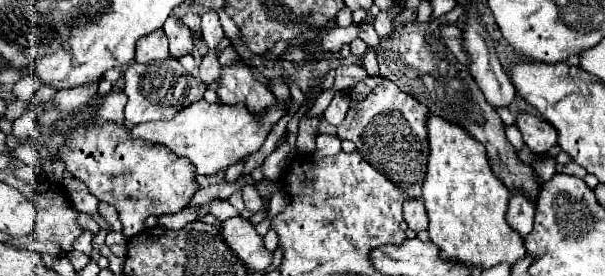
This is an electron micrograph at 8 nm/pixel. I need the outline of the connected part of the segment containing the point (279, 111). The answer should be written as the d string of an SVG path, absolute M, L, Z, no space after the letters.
M205 99L183 107L171 121L153 121L145 125L135 125L129 135L133 139L145 139L151 143L159 143L169 147L175 155L187 157L193 161L195 171L203 175L213 175L229 165L237 163L239 159L259 151L271 127L285 115L289 103L277 103L261 121L257 121L245 105L221 105L221 103L207 103Z

